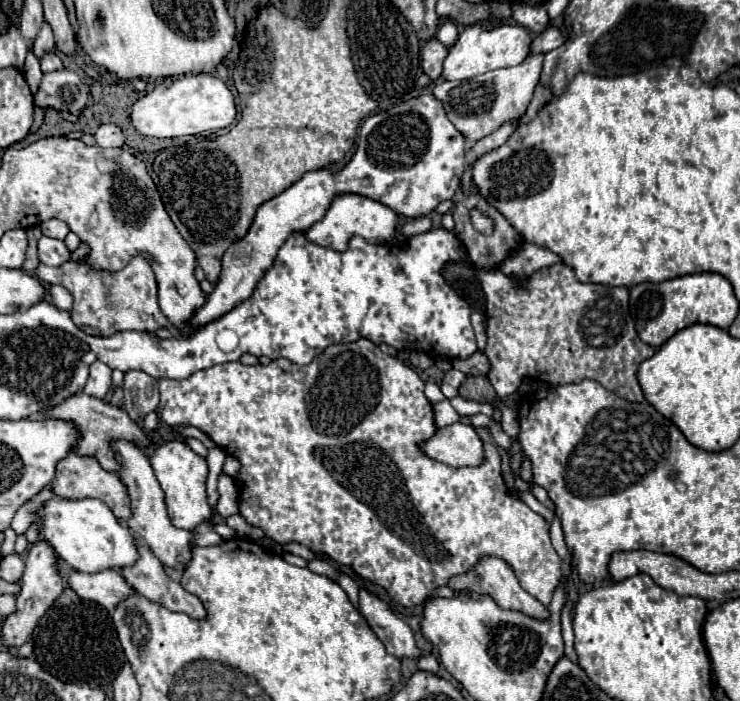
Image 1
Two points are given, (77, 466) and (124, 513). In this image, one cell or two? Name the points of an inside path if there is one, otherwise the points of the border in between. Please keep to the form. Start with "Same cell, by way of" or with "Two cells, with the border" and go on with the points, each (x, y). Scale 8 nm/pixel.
Same cell, by way of (120, 502)

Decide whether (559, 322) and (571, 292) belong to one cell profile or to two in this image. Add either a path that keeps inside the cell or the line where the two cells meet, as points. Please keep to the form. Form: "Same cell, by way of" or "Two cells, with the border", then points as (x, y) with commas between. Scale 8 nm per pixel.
Same cell, by way of (567, 307)

